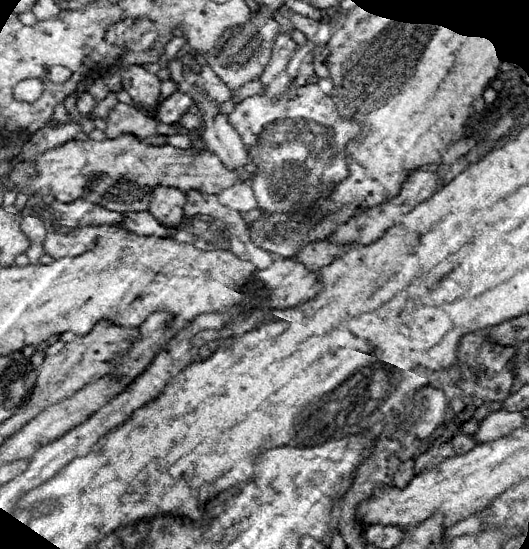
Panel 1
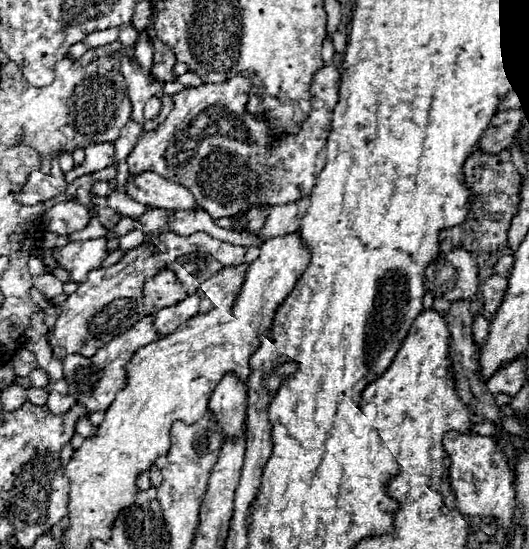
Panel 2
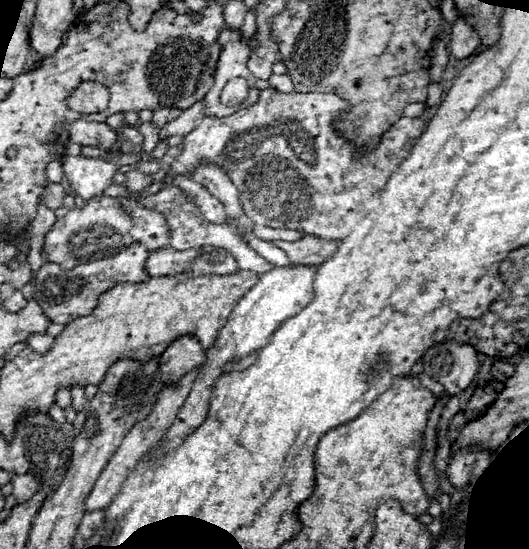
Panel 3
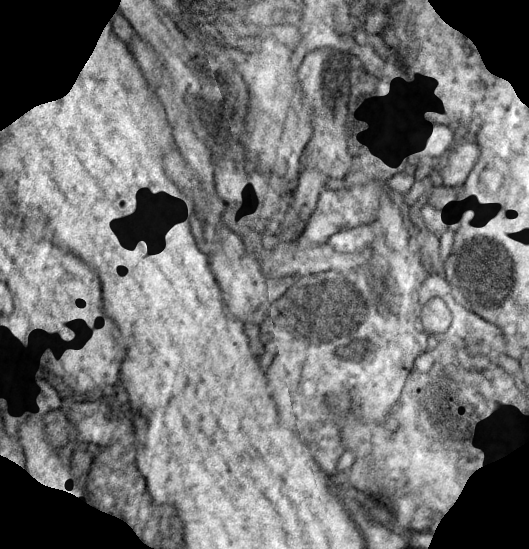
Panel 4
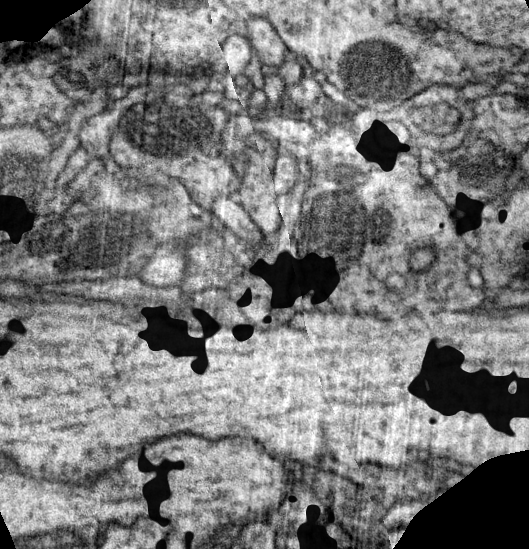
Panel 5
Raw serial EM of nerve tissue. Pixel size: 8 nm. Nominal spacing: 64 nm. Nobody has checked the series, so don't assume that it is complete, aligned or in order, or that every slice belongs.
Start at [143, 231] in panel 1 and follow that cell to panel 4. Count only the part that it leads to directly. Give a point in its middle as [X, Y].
[311, 182]

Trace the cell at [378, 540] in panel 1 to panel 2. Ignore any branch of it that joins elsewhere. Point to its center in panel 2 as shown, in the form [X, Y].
[507, 380]

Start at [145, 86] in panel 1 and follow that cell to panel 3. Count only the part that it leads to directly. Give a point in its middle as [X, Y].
[86, 133]

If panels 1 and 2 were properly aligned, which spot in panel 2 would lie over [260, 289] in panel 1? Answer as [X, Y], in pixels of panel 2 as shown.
[268, 274]

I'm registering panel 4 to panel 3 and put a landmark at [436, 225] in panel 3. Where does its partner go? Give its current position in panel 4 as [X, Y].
[239, 464]

